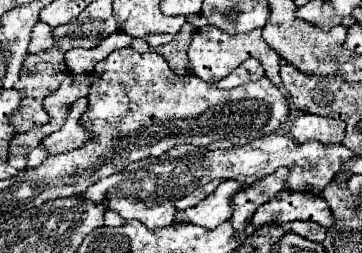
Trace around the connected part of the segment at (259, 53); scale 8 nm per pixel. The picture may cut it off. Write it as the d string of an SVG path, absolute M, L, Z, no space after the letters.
M203 26L195 32L193 42L189 46L189 62L193 66L193 72L205 80L205 82L219 82L225 76L229 76L239 64L243 64L247 58L257 58L263 68L265 68L265 76L279 86L281 78L279 78L279 68L281 68L281 56L263 40L261 30L253 30L247 34L225 34L221 32L217 26Z

